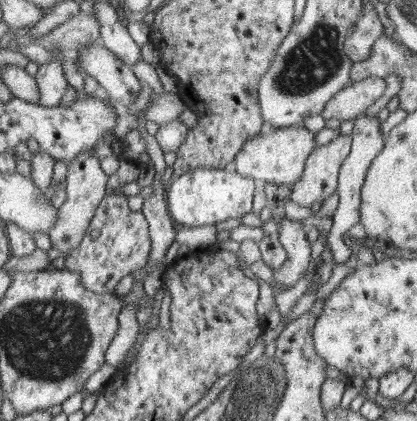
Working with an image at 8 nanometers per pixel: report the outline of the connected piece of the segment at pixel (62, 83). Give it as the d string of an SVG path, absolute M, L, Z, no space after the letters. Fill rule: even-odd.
M60 51L53 52L50 63L40 64L34 78L39 89L39 103L44 107L58 106L69 89L67 77L64 76L62 60L58 58Z

